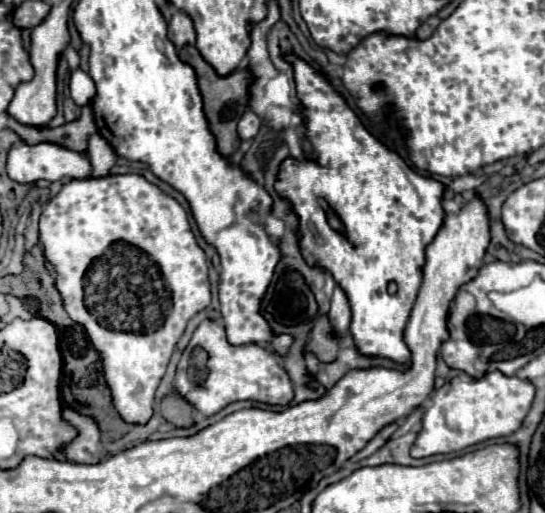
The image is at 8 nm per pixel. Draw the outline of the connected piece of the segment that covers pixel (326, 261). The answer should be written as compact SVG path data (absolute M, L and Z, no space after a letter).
M289 55L287 61L295 67L297 97L301 99L307 117L307 139L315 151L319 151L319 159L315 163L299 163L295 159L283 161L275 189L293 203L293 209L299 215L303 233L301 249L307 263L317 263L327 269L347 293L353 313L351 335L357 351L363 357L381 357L403 365L411 359L411 351L403 341L403 331L421 287L425 247L431 243L445 217L441 207L443 185L435 179L417 175L395 151L373 137L321 73L293 55Z

